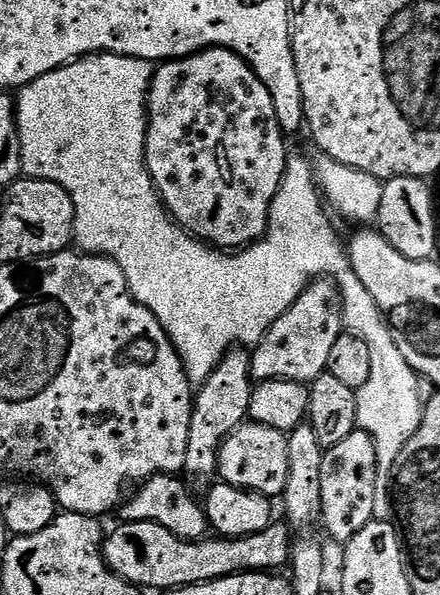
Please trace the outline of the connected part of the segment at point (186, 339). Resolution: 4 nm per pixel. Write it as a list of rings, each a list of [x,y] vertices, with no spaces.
[[[90,54],[83,58],[78,58],[76,62],[69,62],[66,66],[60,66],[57,70],[47,72],[39,76],[35,81],[28,82],[26,86],[20,87],[19,95],[16,97],[17,107],[17,131],[21,141],[21,173],[27,178],[38,178],[59,184],[71,196],[71,204],[75,204],[75,224],[73,225],[73,237],[78,251],[86,254],[100,254],[102,258],[114,258],[123,268],[123,276],[127,276],[129,291],[139,304],[143,304],[159,320],[159,324],[167,332],[167,336],[173,342],[173,347],[179,352],[179,356],[185,365],[185,371],[190,383],[200,384],[206,382],[215,372],[215,368],[223,360],[223,356],[229,350],[234,349],[238,344],[245,348],[252,348],[260,342],[261,337],[268,332],[271,324],[295,304],[295,300],[306,288],[309,283],[324,276],[332,278],[341,290],[341,321],[346,331],[360,334],[363,340],[367,340],[367,348],[371,348],[371,377],[367,384],[357,391],[357,429],[367,432],[375,444],[375,456],[377,457],[377,481],[381,484],[389,484],[393,481],[393,468],[397,461],[401,459],[402,453],[410,452],[414,448],[413,437],[421,423],[421,412],[423,409],[423,393],[421,394],[422,379],[413,371],[411,364],[403,360],[403,352],[395,348],[393,331],[389,328],[389,323],[381,317],[381,309],[371,300],[371,292],[363,288],[359,276],[349,263],[349,255],[343,242],[337,239],[337,234],[333,231],[333,226],[329,223],[329,218],[325,215],[325,210],[321,207],[321,198],[317,195],[317,182],[313,179],[313,170],[309,167],[309,162],[305,158],[288,159],[285,167],[285,175],[281,181],[279,192],[269,209],[269,226],[258,242],[251,246],[238,248],[232,252],[210,246],[209,243],[193,237],[189,231],[183,229],[173,221],[172,214],[165,209],[165,203],[161,201],[161,195],[153,187],[153,181],[149,175],[149,169],[145,163],[145,127],[147,125],[147,103],[149,101],[149,84],[153,80],[154,67],[141,58],[128,58],[122,54]]]

